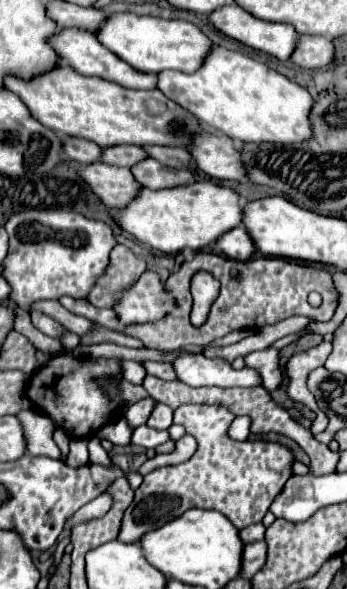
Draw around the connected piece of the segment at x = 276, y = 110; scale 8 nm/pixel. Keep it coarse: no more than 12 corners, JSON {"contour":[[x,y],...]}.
{"contour":[[215,45],[157,89],[237,141],[311,137],[307,89]]}

